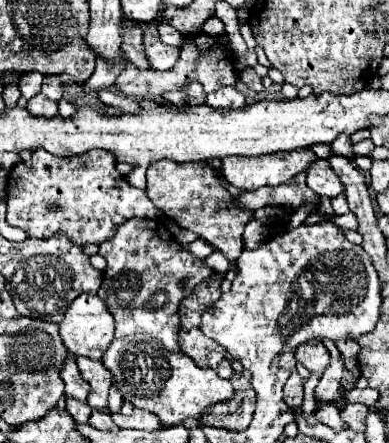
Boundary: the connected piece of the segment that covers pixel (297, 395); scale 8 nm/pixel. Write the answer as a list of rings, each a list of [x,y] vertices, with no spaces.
[[[293,371],[293,373],[289,375],[289,379],[287,379],[285,387],[283,387],[283,393],[285,393],[283,401],[285,401],[289,407],[301,405],[301,401],[303,401],[303,377],[301,377],[297,371]]]

